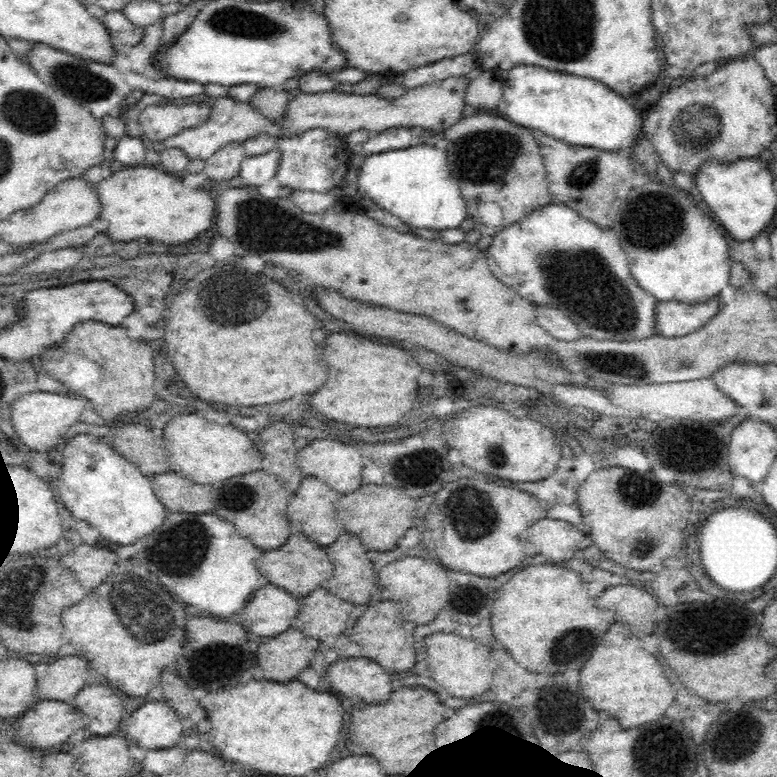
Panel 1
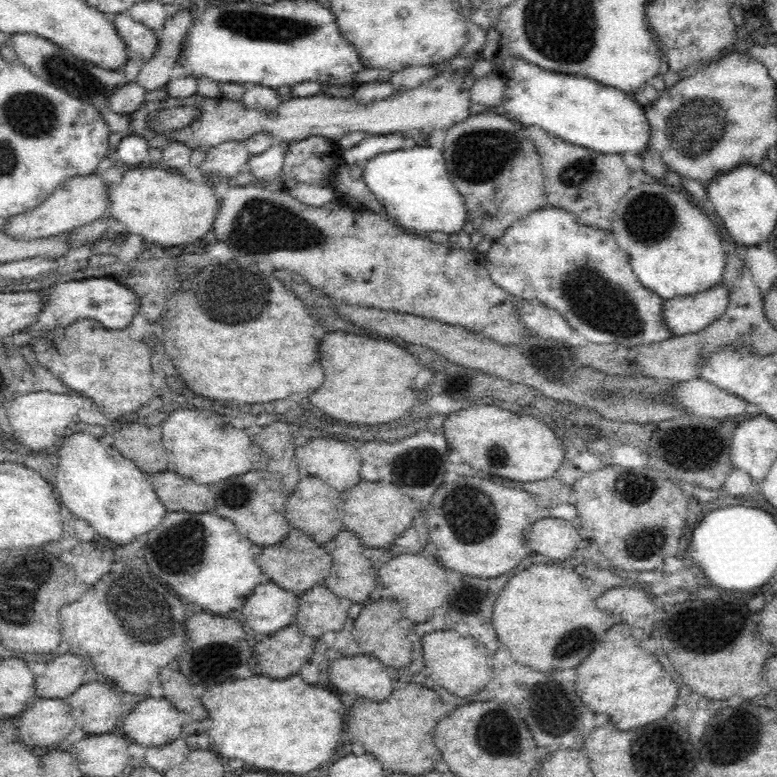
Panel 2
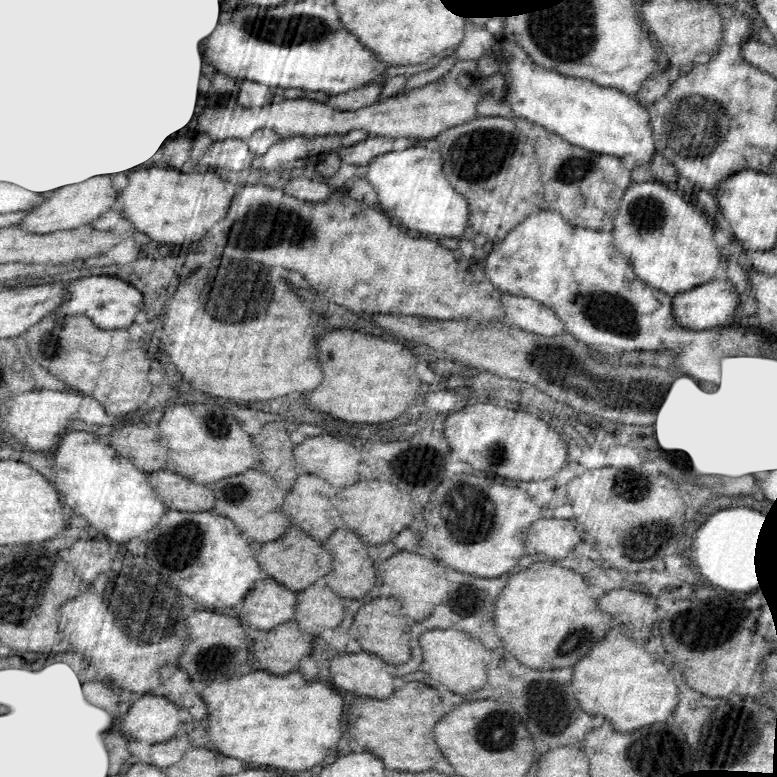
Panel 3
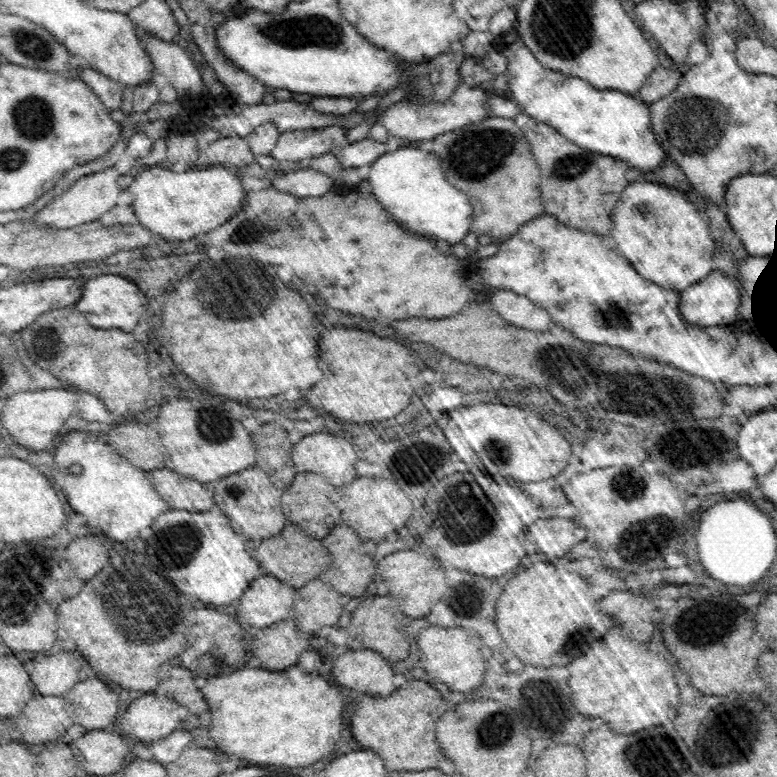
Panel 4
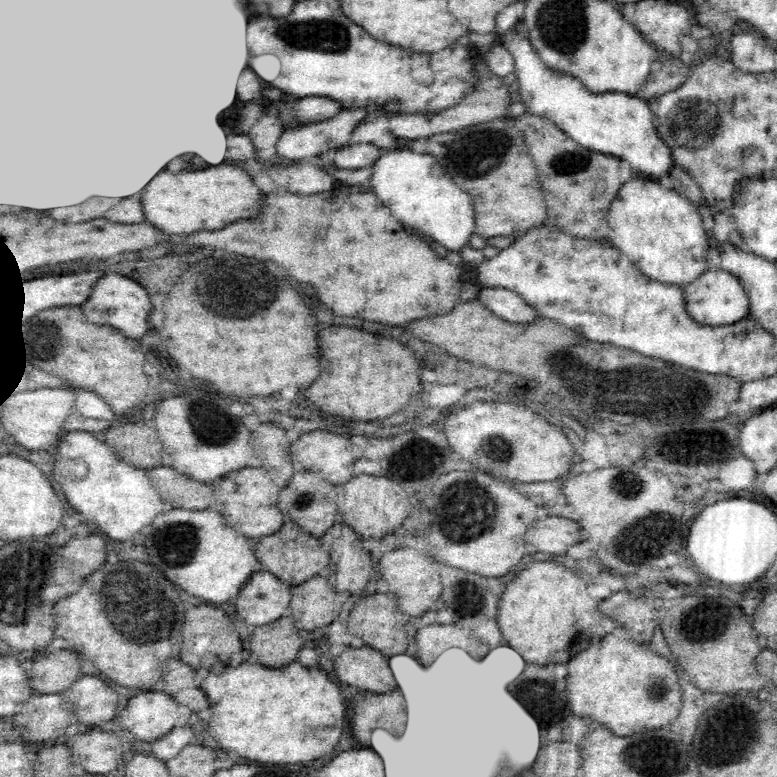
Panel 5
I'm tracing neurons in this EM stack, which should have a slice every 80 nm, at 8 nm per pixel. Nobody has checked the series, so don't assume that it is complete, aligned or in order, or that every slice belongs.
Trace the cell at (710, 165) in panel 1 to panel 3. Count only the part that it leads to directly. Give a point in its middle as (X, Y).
(757, 205)

